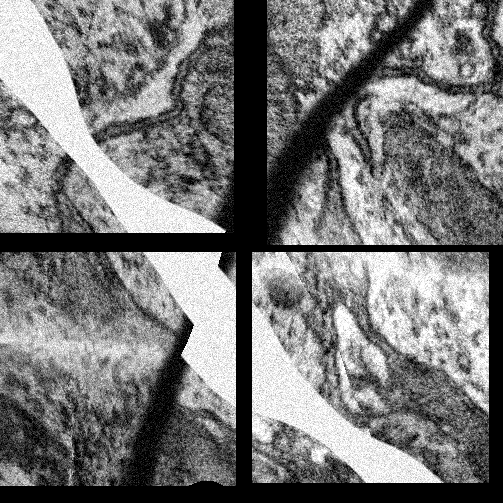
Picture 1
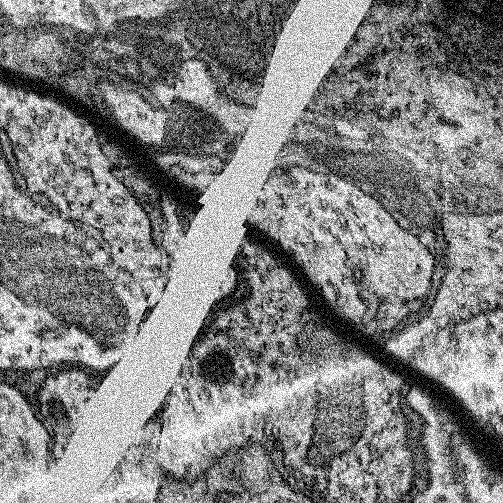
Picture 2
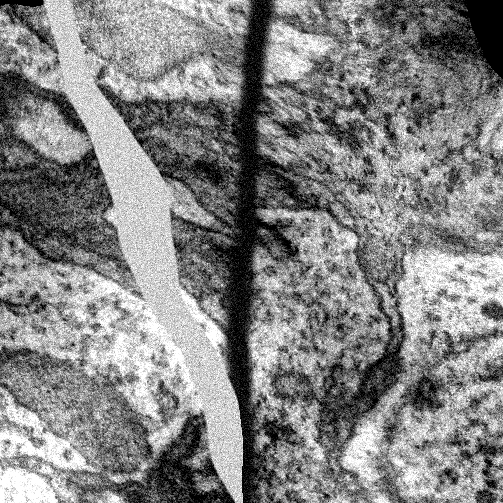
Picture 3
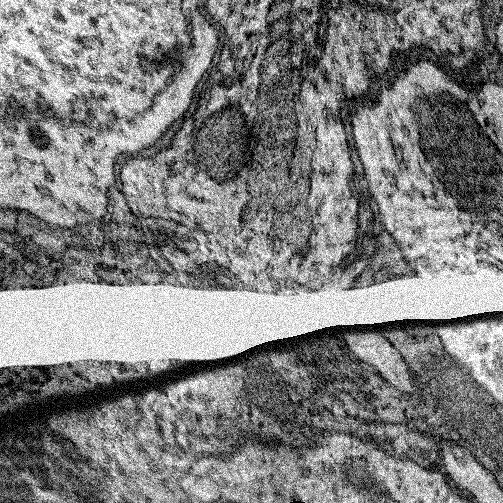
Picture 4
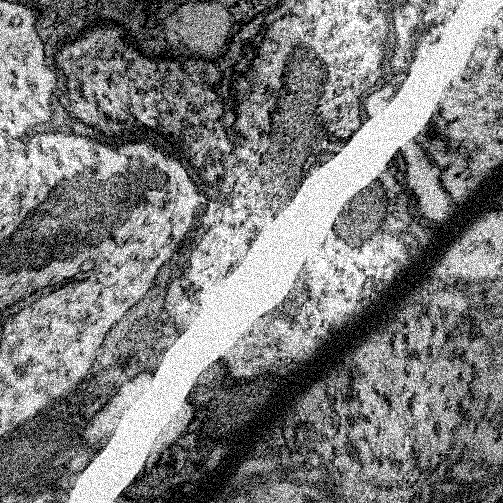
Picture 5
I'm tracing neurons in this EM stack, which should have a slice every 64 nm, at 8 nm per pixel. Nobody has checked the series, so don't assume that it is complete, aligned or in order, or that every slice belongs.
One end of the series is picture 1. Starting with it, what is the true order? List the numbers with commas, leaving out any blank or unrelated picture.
1, 2, 5, 4, 3

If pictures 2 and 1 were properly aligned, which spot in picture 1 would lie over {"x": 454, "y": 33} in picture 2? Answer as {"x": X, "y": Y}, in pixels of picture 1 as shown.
{"x": 44, "y": 423}

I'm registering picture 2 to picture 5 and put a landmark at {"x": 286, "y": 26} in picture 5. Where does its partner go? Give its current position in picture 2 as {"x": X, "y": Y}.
{"x": 313, "y": 473}

